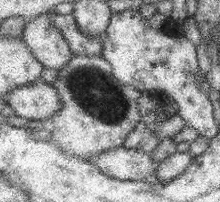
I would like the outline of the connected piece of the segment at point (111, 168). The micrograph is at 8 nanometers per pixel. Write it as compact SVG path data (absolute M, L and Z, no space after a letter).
M124 146L109 149L95 155L93 161L102 173L119 180L138 181L158 169L158 162L154 162L150 153L141 151L139 147L127 149Z

